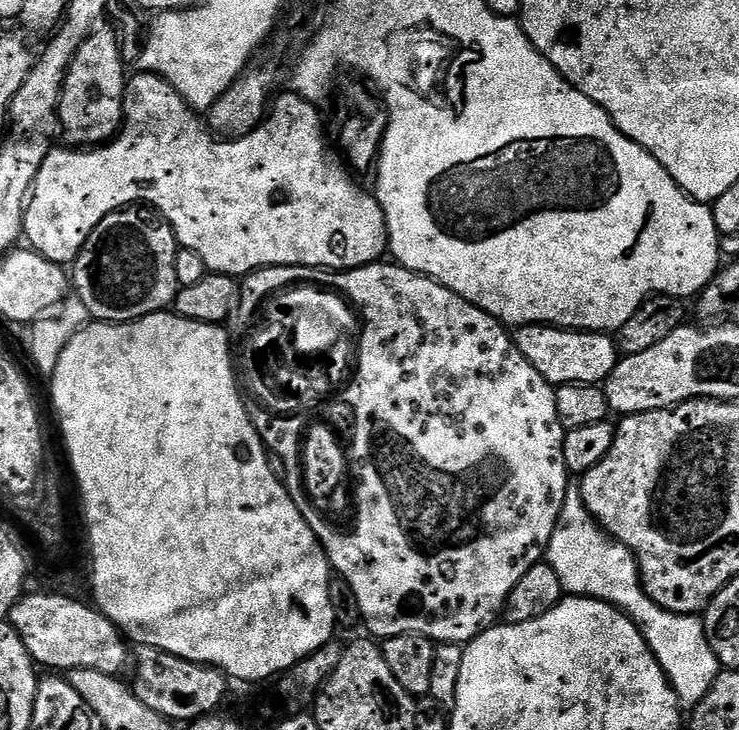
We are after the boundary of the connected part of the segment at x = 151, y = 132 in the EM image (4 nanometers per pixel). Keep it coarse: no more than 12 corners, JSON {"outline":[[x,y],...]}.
{"outline":[[137,71],[106,144],[56,146],[24,209],[71,265],[137,202],[207,271],[389,251],[313,101],[217,139]]}

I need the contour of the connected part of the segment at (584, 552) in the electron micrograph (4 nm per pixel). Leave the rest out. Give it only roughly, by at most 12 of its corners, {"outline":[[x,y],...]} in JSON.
{"outline":[[569,483],[546,563],[646,638],[685,709],[722,669],[699,615],[658,606]]}

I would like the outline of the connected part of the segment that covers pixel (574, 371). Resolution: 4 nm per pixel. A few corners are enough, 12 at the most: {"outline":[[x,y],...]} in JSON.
{"outline":[[521,324],[522,358],[553,386],[603,385],[615,339]]}

